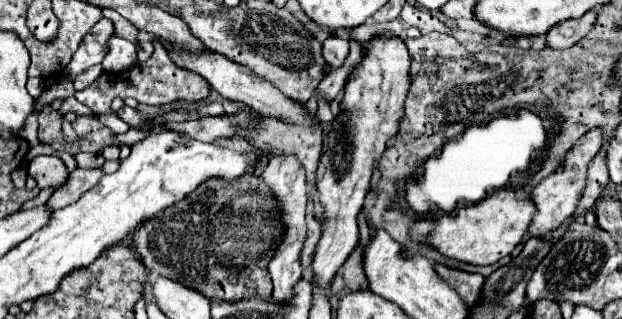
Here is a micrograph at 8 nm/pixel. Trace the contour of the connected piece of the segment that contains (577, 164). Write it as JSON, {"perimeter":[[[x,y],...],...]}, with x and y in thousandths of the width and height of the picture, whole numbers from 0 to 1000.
{"perimeter":[[[952,404],[952,417],[942,417],[939,429],[929,436],[926,455],[910,480],[910,498],[907,498],[907,517],[891,536],[887,549],[875,555],[852,605],[852,624],[862,649],[862,668],[859,668],[859,687],[849,712],[849,737],[855,743],[871,743],[891,718],[897,718],[907,687],[913,687],[926,643],[929,643],[929,624],[932,624],[932,605],[939,592],[939,567],[942,567],[942,524],[949,505],[957,492],[958,480],[966,467],[969,455],[969,414],[966,404]]]}

